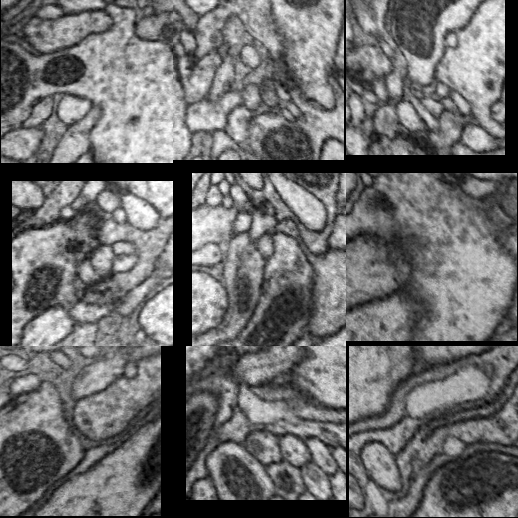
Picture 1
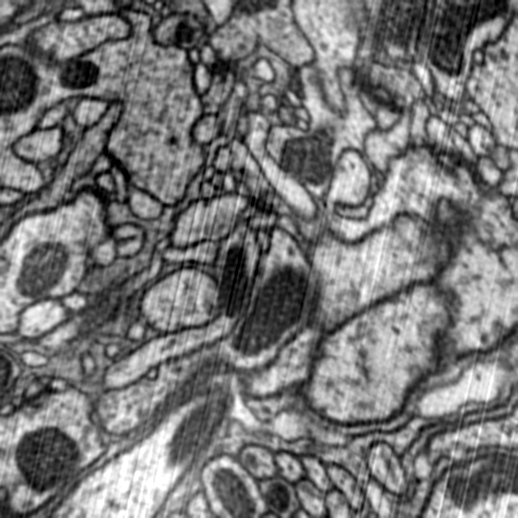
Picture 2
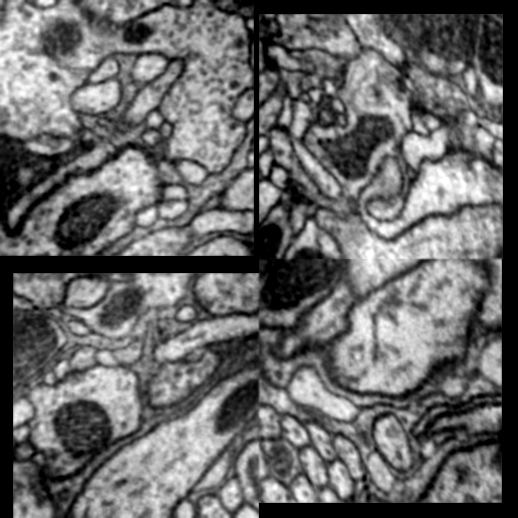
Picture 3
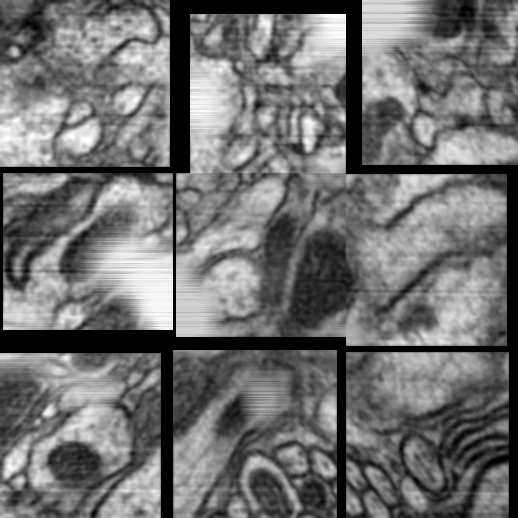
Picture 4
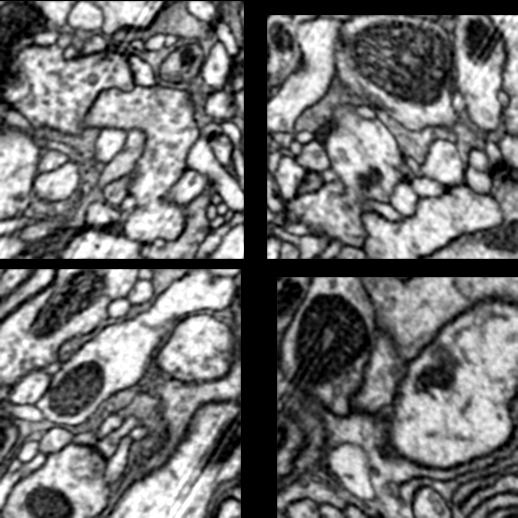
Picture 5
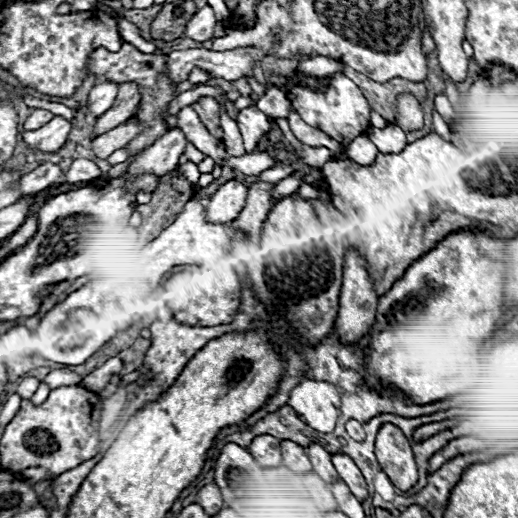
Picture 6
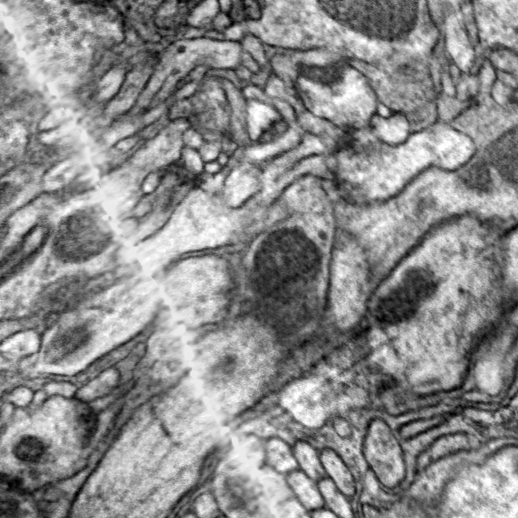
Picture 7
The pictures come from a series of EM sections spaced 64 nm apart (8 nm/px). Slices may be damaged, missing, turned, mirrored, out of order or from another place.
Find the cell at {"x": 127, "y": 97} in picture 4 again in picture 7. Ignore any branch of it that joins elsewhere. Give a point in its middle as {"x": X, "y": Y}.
{"x": 114, "y": 79}

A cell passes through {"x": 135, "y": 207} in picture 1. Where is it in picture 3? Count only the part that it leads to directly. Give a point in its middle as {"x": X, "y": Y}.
{"x": 191, "y": 173}

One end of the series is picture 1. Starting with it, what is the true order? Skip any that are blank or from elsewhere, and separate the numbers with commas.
1, 2, 3, 4, 5, 6, 7

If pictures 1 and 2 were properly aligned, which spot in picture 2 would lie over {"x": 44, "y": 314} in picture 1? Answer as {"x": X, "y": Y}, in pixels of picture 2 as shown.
{"x": 43, "y": 300}

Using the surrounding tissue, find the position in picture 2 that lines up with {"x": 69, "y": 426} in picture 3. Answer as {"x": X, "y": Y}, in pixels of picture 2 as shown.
{"x": 31, "y": 456}

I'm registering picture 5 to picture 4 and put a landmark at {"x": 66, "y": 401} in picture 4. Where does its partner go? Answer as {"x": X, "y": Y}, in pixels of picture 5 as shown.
{"x": 44, "y": 444}

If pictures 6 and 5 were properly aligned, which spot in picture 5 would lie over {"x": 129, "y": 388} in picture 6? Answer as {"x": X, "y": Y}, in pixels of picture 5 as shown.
{"x": 129, "y": 446}

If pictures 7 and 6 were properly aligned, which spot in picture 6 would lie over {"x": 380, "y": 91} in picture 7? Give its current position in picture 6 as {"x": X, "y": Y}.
{"x": 375, "y": 101}

